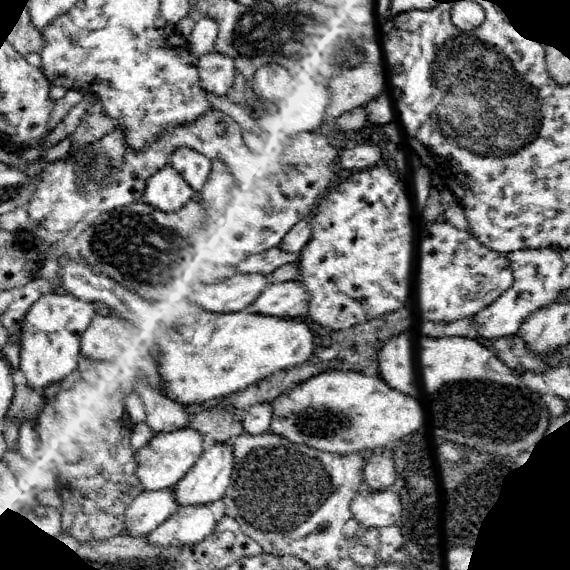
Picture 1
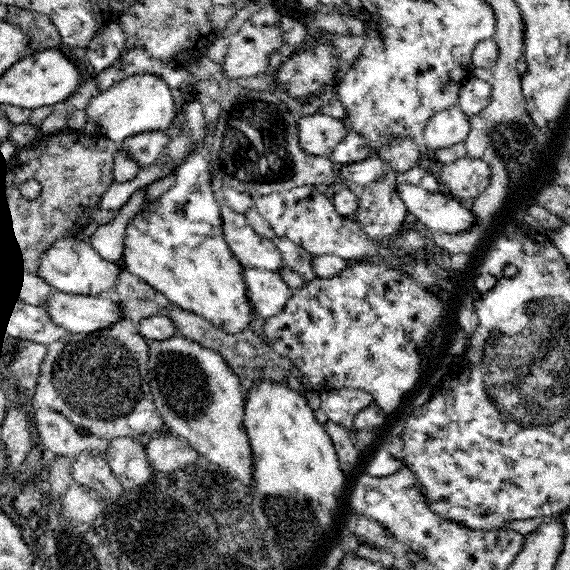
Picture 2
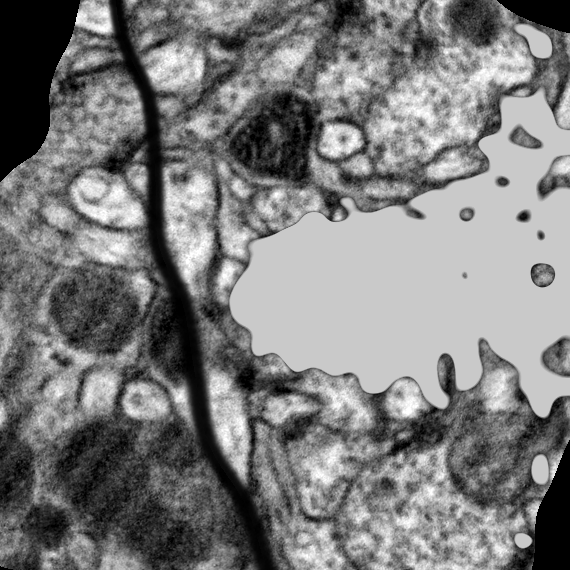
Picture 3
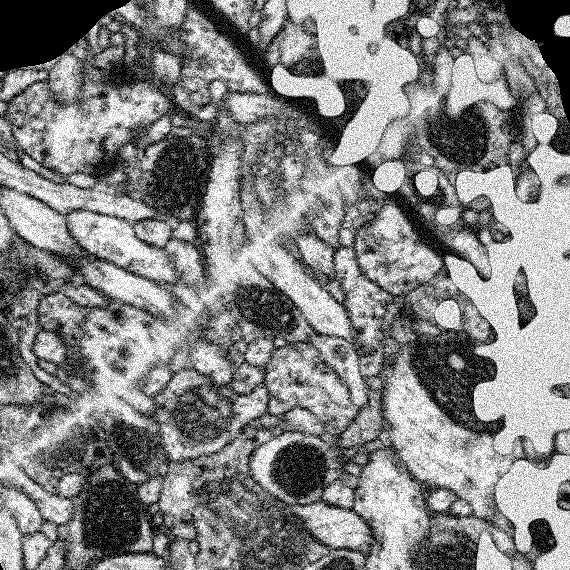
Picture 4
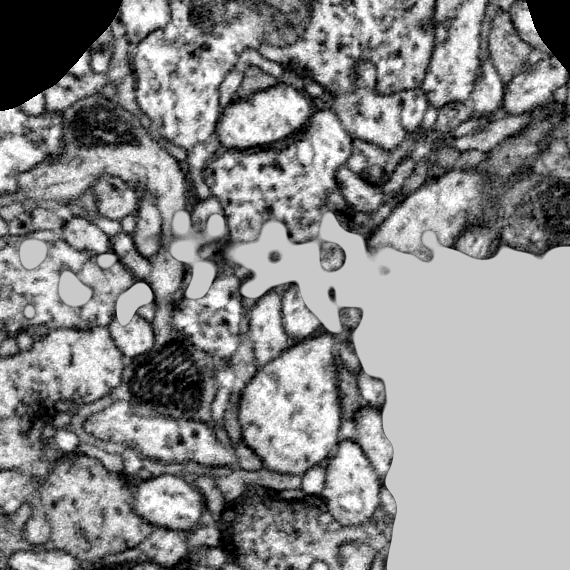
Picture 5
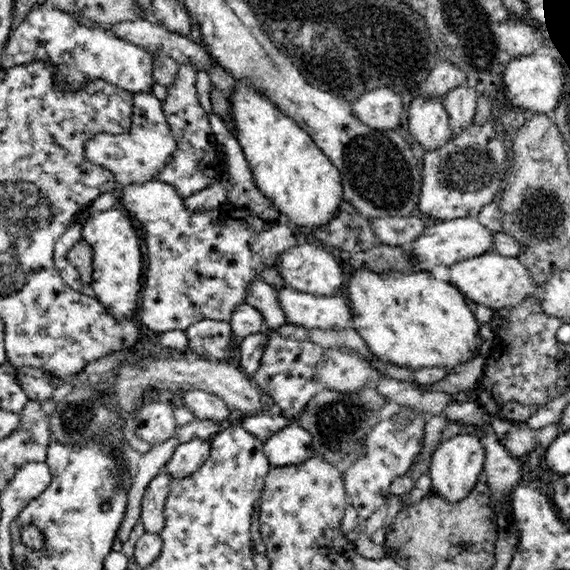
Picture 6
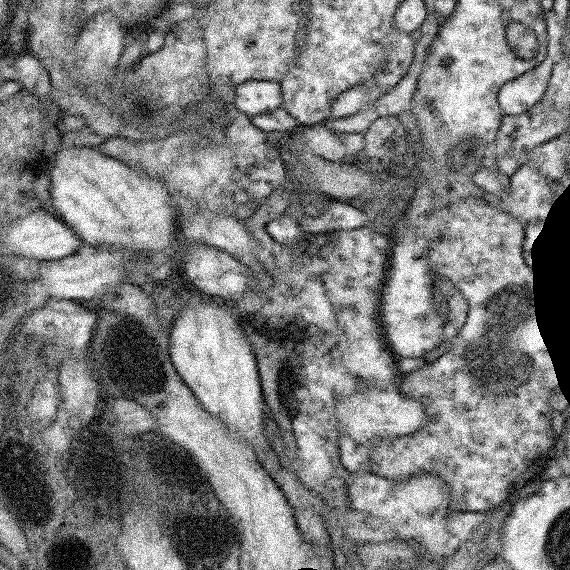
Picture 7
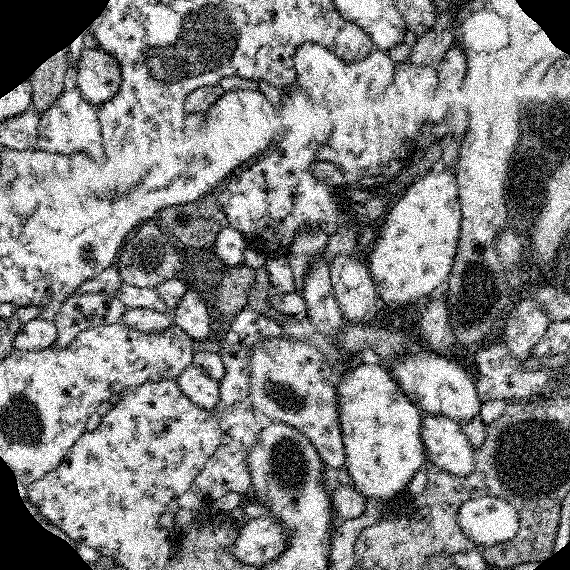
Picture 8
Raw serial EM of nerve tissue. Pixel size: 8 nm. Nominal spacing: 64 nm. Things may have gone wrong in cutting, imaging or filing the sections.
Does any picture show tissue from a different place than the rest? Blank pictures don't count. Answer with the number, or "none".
4

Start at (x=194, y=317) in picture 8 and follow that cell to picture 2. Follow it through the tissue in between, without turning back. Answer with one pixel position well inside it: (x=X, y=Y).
(x=439, y=212)

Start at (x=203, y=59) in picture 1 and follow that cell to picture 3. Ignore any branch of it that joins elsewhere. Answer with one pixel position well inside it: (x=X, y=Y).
(x=458, y=164)

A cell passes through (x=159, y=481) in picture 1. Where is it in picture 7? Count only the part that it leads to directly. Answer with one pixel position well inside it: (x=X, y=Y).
(x=42, y=235)

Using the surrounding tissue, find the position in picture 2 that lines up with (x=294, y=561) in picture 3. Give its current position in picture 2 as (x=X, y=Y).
(x=372, y=522)

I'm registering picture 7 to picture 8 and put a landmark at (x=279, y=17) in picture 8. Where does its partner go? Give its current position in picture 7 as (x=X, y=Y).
(x=464, y=423)

